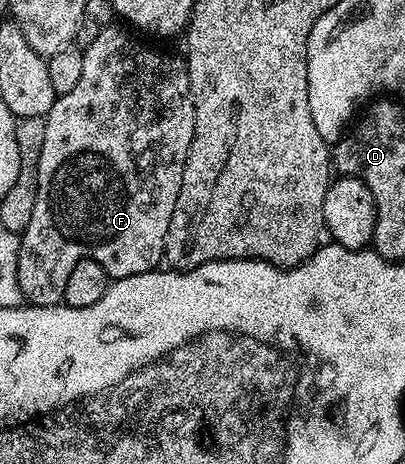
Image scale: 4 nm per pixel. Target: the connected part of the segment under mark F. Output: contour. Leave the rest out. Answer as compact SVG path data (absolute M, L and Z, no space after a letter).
M120 25L102 29L89 47L83 48L82 77L70 93L59 96L49 110L44 124L46 141L42 141L42 157L38 157L38 197L34 201L34 214L30 216L30 225L26 225L24 234L19 236L18 285L25 300L33 307L54 307L63 300L66 281L70 281L70 272L80 259L93 259L106 269L109 280L115 281L134 277L138 273L157 270L164 259L166 233L170 229L170 217L182 189L182 173L190 145L194 137L194 105L192 91L188 87L188 65L183 54L171 55L168 51L159 51L156 47L147 47L144 43L135 43Z

